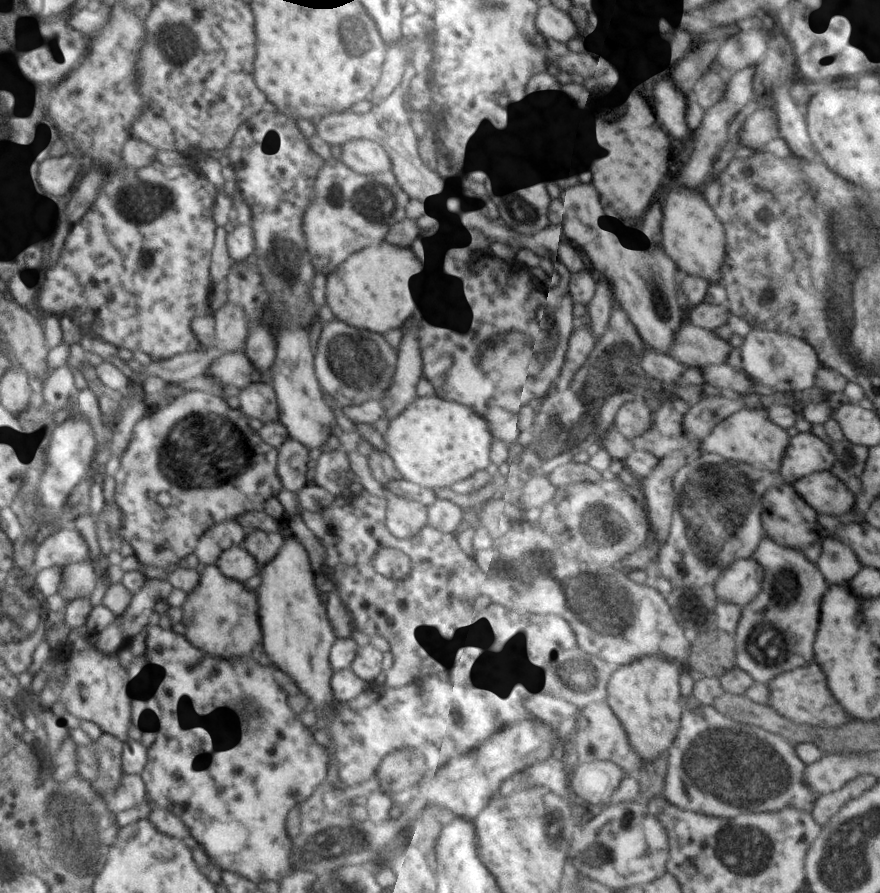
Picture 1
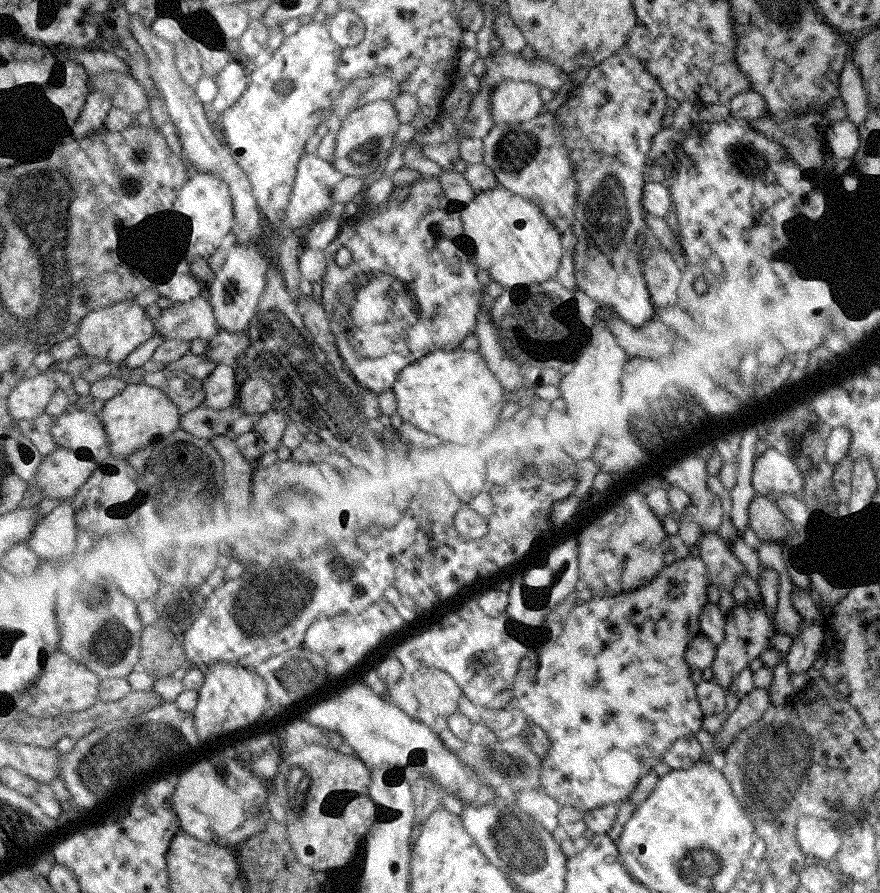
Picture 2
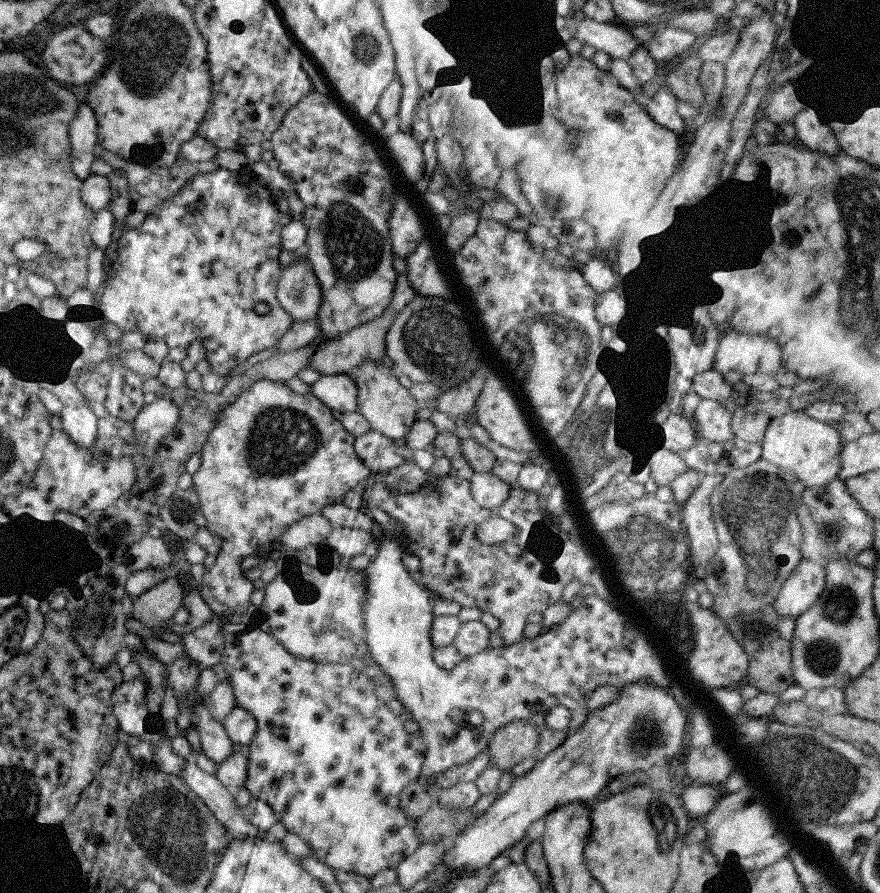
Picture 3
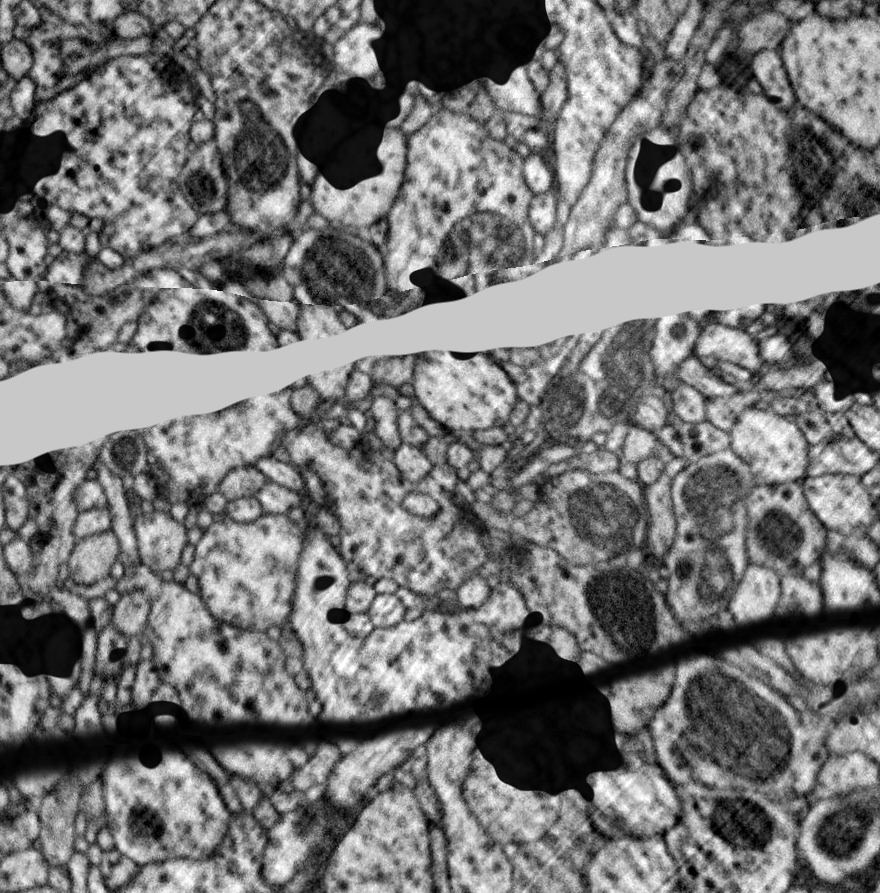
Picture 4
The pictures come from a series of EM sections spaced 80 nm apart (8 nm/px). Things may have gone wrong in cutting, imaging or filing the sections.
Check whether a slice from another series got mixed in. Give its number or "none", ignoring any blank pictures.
none

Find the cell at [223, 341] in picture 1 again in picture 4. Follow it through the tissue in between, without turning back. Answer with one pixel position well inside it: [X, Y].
[204, 185]

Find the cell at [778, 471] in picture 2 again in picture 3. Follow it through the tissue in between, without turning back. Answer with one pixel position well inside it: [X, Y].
[151, 552]

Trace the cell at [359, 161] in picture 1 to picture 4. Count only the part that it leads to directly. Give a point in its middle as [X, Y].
[361, 51]

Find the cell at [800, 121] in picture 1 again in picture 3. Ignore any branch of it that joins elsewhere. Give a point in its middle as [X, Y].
[811, 129]

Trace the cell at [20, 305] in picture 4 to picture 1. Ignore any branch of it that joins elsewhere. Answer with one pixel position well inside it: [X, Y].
[14, 391]

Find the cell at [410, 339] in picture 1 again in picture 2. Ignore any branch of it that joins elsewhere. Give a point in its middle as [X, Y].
[510, 376]

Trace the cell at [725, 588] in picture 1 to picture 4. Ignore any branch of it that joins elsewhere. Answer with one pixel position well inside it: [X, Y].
[757, 597]

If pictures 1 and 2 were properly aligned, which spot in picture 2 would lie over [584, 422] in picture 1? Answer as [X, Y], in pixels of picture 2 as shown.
[310, 399]

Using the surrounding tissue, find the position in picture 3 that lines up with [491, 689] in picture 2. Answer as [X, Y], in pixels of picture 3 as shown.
[453, 745]

